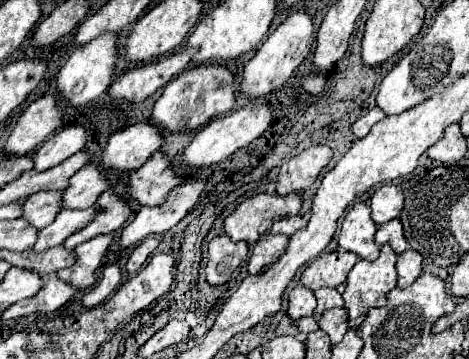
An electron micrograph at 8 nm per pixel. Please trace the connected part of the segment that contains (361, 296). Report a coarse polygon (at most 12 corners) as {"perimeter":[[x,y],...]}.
{"perimeter":[[384,245],[376,261],[348,273],[350,319],[386,305],[396,287],[396,253]]}

